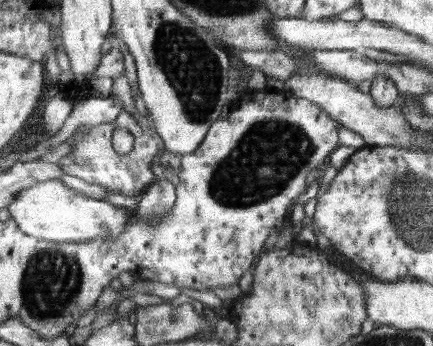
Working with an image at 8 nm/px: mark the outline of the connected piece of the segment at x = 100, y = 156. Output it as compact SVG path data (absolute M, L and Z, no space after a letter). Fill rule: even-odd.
M123 109L122 114L118 116L115 122L99 126L85 125L80 127L78 129L80 138L75 142L74 148L59 161L63 171L67 175L78 177L92 185L98 185L109 190L109 192L139 199L141 194L155 182L153 170L151 170L153 160L163 156L163 153L166 152L163 137L153 124L151 116L147 117L150 124L143 128L137 124L137 120L127 110ZM117 127L129 129L129 132L135 136L135 149L131 154L119 155L119 152L113 148L113 137Z

